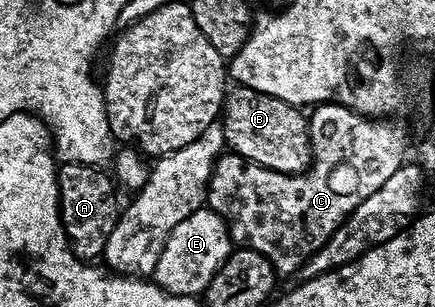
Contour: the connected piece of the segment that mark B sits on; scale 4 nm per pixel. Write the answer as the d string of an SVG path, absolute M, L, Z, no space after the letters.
M241 85L232 89L227 91L222 111L227 149L274 172L303 174L309 169L312 164L312 145L305 111L286 100L266 96L266 92L254 92Z

